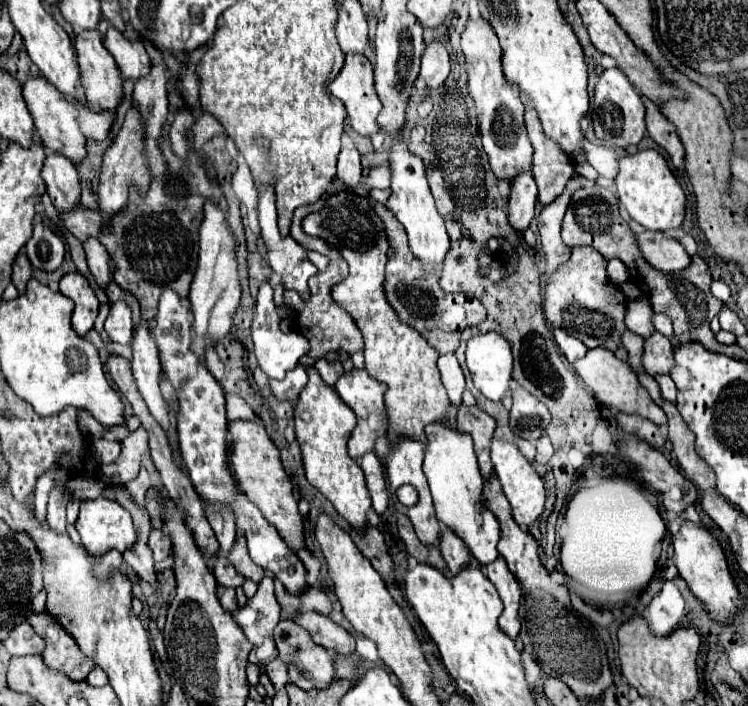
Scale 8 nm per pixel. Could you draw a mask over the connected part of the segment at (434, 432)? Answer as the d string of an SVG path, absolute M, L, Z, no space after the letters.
M431 423L425 427L427 433L427 453L423 463L423 473L429 481L433 505L437 519L453 529L457 537L465 541L473 557L487 565L499 557L497 543L499 543L499 523L493 517L485 505L481 505L481 489L483 489L483 477L479 473L477 457L473 451L473 441L467 433L459 433L443 423Z

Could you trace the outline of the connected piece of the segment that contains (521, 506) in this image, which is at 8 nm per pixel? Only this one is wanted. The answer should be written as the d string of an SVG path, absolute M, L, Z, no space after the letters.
M499 439L491 441L491 463L493 463L497 479L501 481L503 493L511 503L513 519L519 525L531 525L535 519L541 517L541 513L545 509L545 483L543 483L543 479L539 477L535 467L521 455L517 445L507 443L507 441L499 441Z

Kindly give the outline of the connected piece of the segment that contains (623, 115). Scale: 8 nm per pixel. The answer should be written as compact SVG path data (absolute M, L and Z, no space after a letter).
M607 69L599 77L593 97L593 129L599 141L621 149L639 145L639 141L645 137L645 107L635 87L619 69Z

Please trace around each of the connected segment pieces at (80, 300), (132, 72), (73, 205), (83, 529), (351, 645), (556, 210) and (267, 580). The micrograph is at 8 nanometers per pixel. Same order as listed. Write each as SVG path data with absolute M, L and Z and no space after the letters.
M77 271L63 275L59 281L59 289L63 295L73 299L73 329L83 337L95 323L95 317L99 313L99 301L89 287L89 281Z
M109 27L103 45L115 57L119 71L125 79L139 79L151 71L151 61L143 41L129 41L121 31Z
M47 149L47 159L43 165L41 177L47 185L47 193L59 213L77 209L79 197L81 197L81 185L79 185L77 169L67 157Z
M107 497L81 501L75 527L83 547L97 555L107 553L109 549L123 553L135 541L135 527L129 511Z
M299 613L295 623L307 629L313 641L329 651L335 651L339 655L351 655L355 651L355 639L343 627L339 627L325 615L317 615L317 613L301 615Z
M563 191L555 201L545 205L537 217L541 247L549 259L549 267L547 267L549 275L571 257L571 249L561 239L561 221L563 221L569 201L571 201L571 193Z
M263 577L253 599L249 599L245 607L240 607L233 612L236 623L253 644L249 661L255 661L255 663L259 661L257 649L261 649L267 643L265 641L267 637L269 641L273 641L273 629L279 621L279 613L281 613L281 607L275 599L271 577Z

